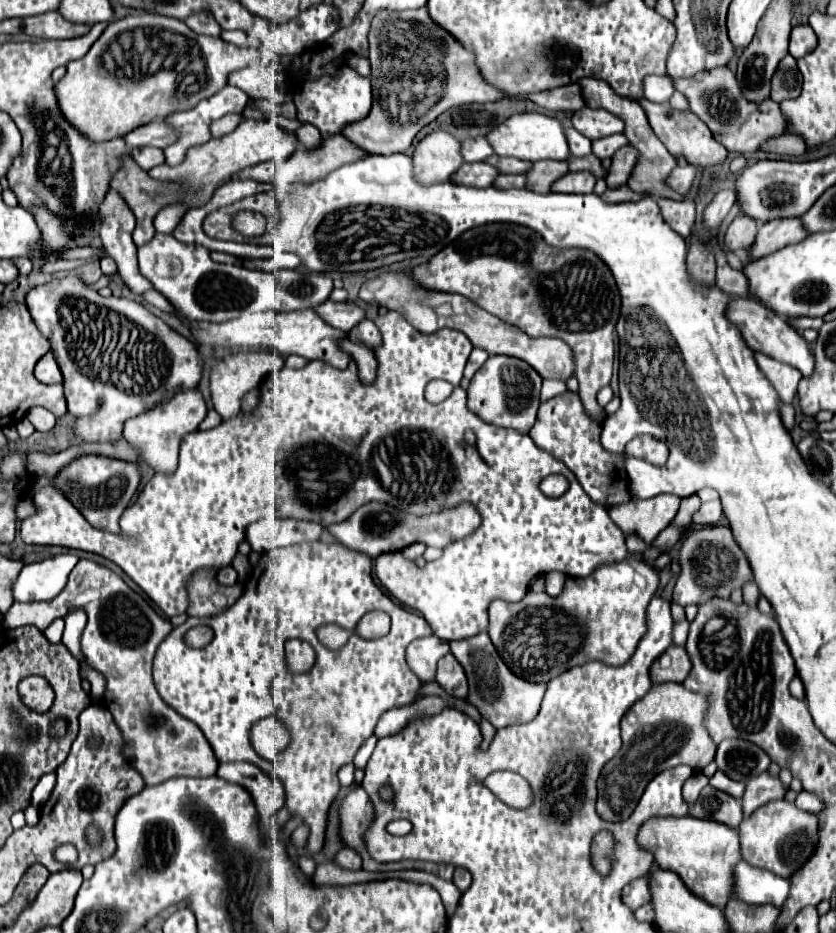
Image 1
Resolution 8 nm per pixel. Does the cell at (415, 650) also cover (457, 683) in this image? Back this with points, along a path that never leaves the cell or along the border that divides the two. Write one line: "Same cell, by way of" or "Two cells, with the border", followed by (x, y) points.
Two cells, with the border (434, 682), (434, 678), (436, 678), (436, 670), (439, 661), (443, 657), (445, 657), (447, 653), (450, 652)

